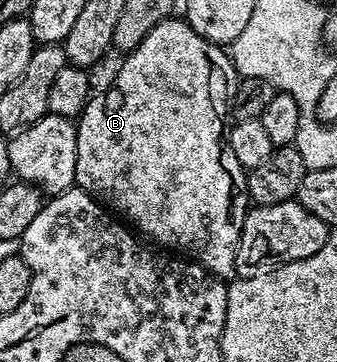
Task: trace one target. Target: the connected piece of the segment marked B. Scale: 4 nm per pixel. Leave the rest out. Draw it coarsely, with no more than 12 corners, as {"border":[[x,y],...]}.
{"border":[[163,18],[76,122],[76,186],[221,280],[233,64]]}

